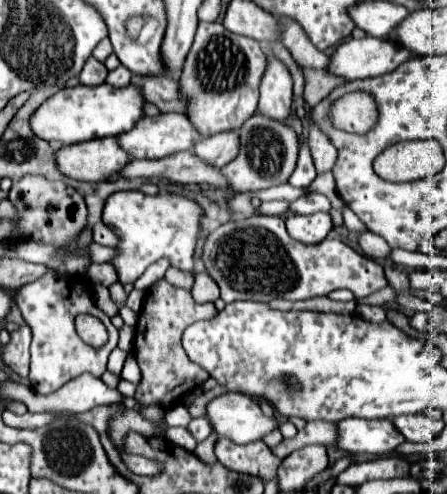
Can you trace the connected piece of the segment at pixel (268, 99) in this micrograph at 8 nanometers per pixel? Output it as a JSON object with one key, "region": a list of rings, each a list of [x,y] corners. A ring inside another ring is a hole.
{"region":[[[269,53],[269,69],[267,69],[267,75],[263,75],[261,99],[259,99],[257,111],[273,121],[285,123],[285,119],[291,113],[291,97],[293,97],[291,87],[293,87],[293,81],[289,71],[281,61],[277,61]]]}

